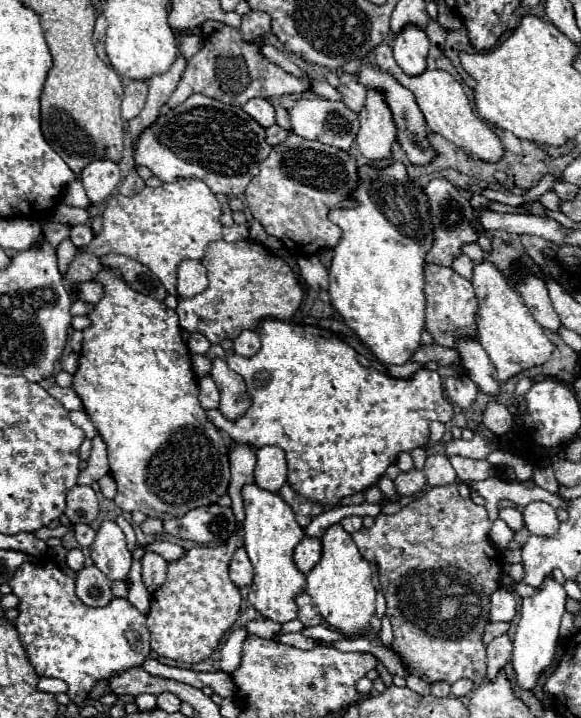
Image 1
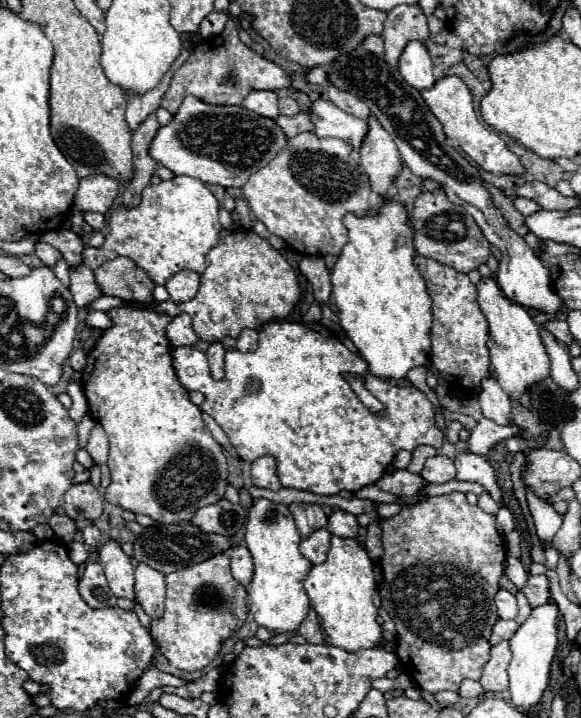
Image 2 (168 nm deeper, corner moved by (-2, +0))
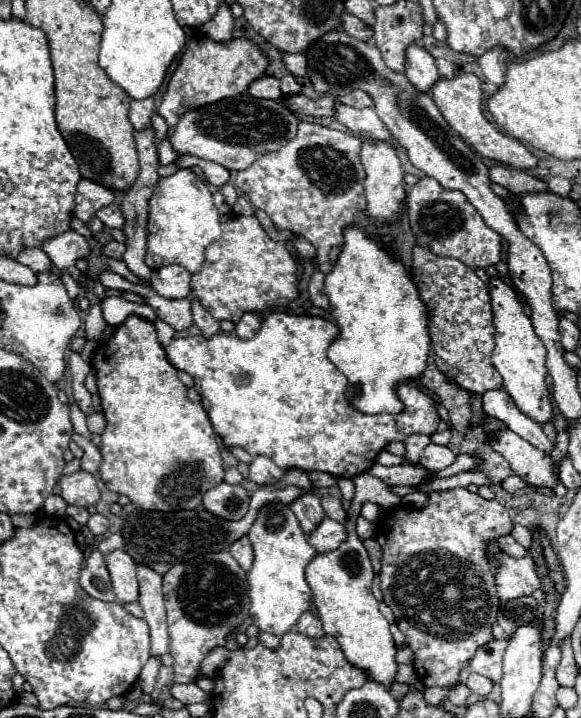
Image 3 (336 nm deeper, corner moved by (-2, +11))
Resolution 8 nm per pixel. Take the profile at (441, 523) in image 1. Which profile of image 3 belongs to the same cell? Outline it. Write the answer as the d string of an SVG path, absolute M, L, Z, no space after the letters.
M467 488L429 492L429 502L423 508L409 508L409 510L399 508L391 516L385 516L385 520L381 522L381 528L377 530L375 540L381 544L381 550L383 550L383 558L381 558L381 564L383 564L381 566L381 590L383 590L383 596L385 596L383 600L393 610L399 630L405 634L407 646L415 652L417 662L413 666L415 666L415 672L417 672L417 676L419 676L423 686L427 686L427 688L431 688L431 686L441 686L441 688L443 686L455 686L459 682L461 670L475 656L477 648L481 648L481 646L485 646L487 642L493 640L491 626L493 626L497 610L499 610L499 598L495 594L495 578L491 574L489 560L487 560L487 544L491 540L497 540L501 536L505 536L505 534L511 534L511 530L513 530L513 522L509 518L509 512L505 510L505 506L501 506L497 500L485 500L479 494L471 494Z

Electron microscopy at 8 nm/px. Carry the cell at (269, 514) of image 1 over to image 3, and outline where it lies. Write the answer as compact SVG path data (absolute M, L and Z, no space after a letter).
M285 504L263 506L247 536L255 550L255 560L247 574L251 588L249 616L261 632L283 636L297 624L299 616L311 608L311 588L305 582L305 566L317 556L317 552L307 542L297 518Z

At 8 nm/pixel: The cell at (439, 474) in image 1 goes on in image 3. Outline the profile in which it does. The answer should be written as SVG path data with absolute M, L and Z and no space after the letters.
M429 444L423 454L421 454L421 466L429 468L431 472L439 472L455 462L455 454L449 450L449 446L439 446L439 444Z

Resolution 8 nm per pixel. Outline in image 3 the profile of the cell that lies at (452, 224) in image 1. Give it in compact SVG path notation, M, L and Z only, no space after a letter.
M421 178L415 186L411 186L407 190L407 216L409 216L411 232L417 238L417 244L423 246L423 248L427 246L437 256L457 258L469 268L487 268L487 266L495 266L501 260L501 236L483 222L481 214L465 198L463 192L459 192L459 190L445 190L435 178Z

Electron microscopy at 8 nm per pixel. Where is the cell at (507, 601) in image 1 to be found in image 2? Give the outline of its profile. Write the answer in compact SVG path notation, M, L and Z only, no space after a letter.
M499 589L495 595L495 605L497 605L497 613L501 619L515 619L519 609L517 609L517 601L515 595L511 595L505 589Z

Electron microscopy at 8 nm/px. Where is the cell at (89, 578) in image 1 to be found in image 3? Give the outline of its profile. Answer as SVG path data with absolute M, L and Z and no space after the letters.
M93 550L81 570L81 580L79 580L81 588L99 600L105 602L115 602L113 590L111 590L111 580L109 580L109 572L105 566L105 558L99 550Z

